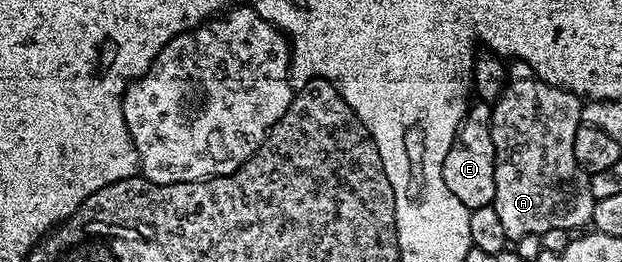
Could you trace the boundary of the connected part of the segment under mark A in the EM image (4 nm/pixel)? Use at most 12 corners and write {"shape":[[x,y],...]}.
{"shape":[[509,67],[491,112],[507,239],[574,230],[596,200],[583,103]]}

